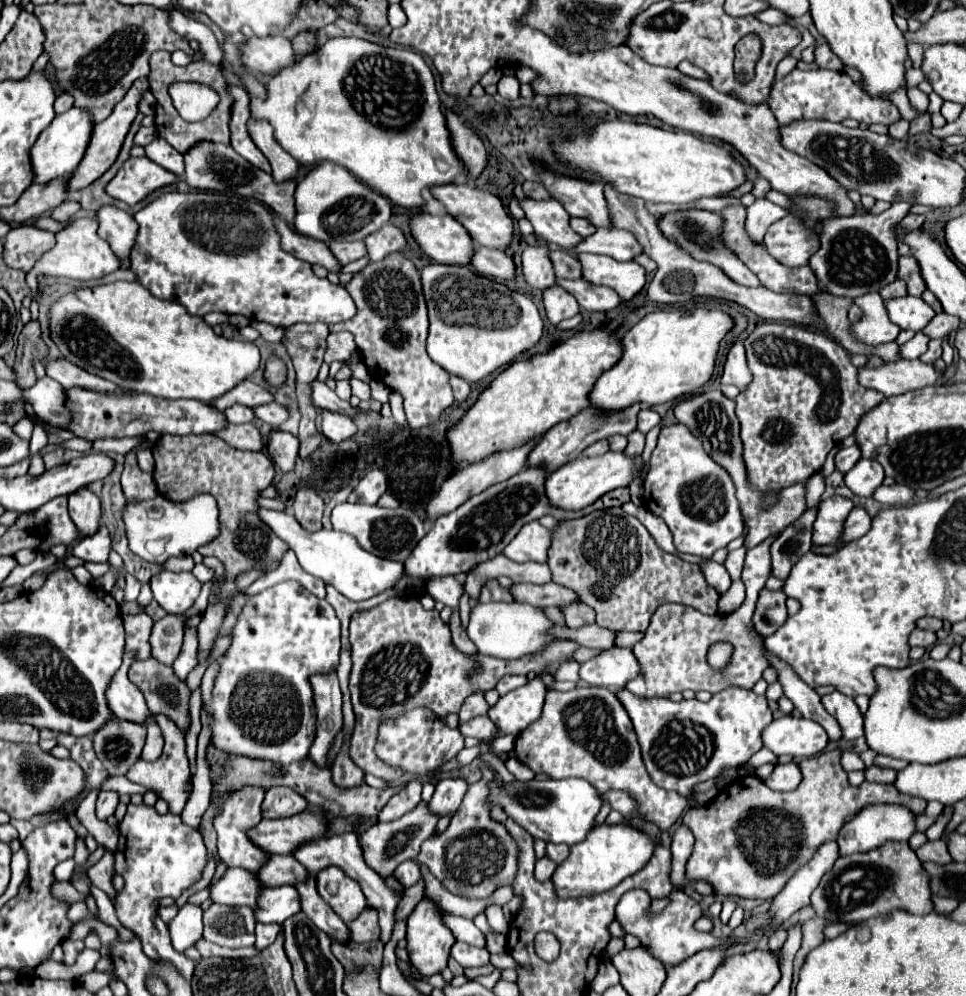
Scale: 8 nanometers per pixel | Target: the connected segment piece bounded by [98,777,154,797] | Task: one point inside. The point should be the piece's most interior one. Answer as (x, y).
(123, 786)

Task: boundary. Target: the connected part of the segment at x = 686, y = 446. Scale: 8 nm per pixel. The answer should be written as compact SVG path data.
M680 423L662 427L658 435L658 445L652 451L644 479L644 505L664 519L680 553L704 559L710 559L716 549L726 547L732 539L740 537L744 529L736 487L730 475L710 459L702 449L702 443Z

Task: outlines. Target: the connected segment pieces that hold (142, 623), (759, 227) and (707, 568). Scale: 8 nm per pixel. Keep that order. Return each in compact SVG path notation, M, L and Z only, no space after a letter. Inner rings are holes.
M146 613L138 615L128 615L124 617L124 629L126 629L126 651L136 651L138 659L150 657L150 629L152 629L152 619Z
M756 199L756 201L748 207L746 229L748 229L750 237L752 237L756 243L760 243L762 237L764 237L764 233L766 233L766 229L768 229L774 221L782 219L784 215L786 215L786 211L784 211L782 207L770 203L770 201L766 201L766 199Z
M702 561L700 569L702 569L702 575L704 575L706 583L710 587L714 587L718 593L726 593L730 589L732 579L730 579L730 575L728 575L724 565L714 563L714 561Z

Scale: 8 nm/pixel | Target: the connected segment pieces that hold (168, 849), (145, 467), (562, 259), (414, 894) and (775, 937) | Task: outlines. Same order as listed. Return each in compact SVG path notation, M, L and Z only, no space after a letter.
M128 805L128 813L118 827L120 839L116 849L116 873L124 877L124 889L118 891L116 897L116 913L124 927L132 929L140 939L148 959L152 961L170 961L174 969L186 979L192 979L194 961L186 959L186 955L174 951L170 943L168 925L156 915L158 899L172 895L180 897L184 889L200 881L202 871L208 861L206 845L198 833L182 823L180 817L172 813L158 815L154 807L142 805Z
M140 449L140 451L138 451L138 465L140 465L142 471L152 473L154 461L152 461L152 451L150 451L150 449Z
M550 251L550 261L554 265L556 279L578 279L580 277L580 265L568 253Z
M420 879L416 885L412 885L412 887L406 889L402 905L398 905L398 921L404 919L404 917L408 917L414 911L414 907L418 905L418 901L424 897L424 889L426 889L424 879Z
M776 929L776 931L770 935L770 939L768 939L768 947L770 947L770 951L778 951L778 949L782 949L784 941L786 941L786 931L784 931L784 929Z

